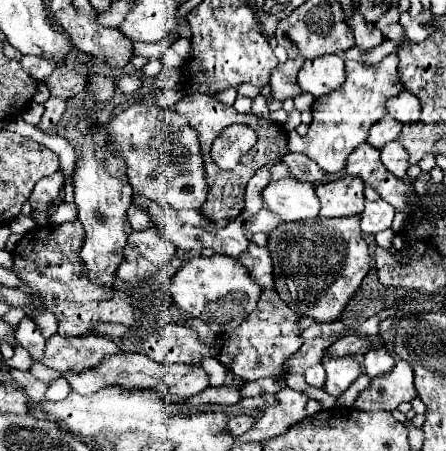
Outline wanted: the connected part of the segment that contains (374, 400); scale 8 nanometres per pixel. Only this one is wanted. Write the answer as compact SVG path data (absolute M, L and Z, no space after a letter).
M399 360L395 368L381 378L371 380L371 388L361 392L355 400L355 408L361 411L386 410L392 412L403 402L417 398L417 390L413 384L413 368Z

